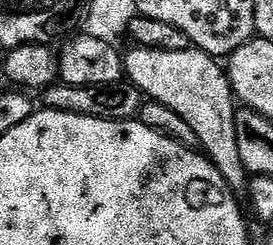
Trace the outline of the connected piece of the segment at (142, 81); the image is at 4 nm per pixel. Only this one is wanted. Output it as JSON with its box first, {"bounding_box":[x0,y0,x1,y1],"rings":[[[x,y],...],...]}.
{"bounding_box":[123,46,251,196],"rings":[[[142,46],[132,49],[123,54],[124,77],[139,87],[146,99],[179,112],[179,116],[191,124],[200,149],[225,178],[229,189],[238,196],[244,195],[251,175],[239,156],[239,140],[235,140],[237,110],[226,67],[196,48],[183,52],[163,52]]]}

